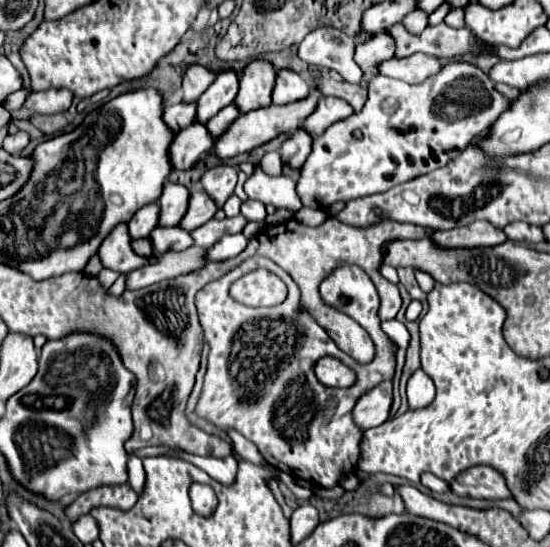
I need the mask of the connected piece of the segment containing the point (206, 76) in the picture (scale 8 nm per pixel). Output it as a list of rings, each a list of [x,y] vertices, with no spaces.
[[[191,65],[185,75],[183,75],[183,101],[185,103],[195,103],[203,93],[205,89],[213,83],[215,79],[215,73],[209,71],[207,67],[201,67],[201,65]]]

